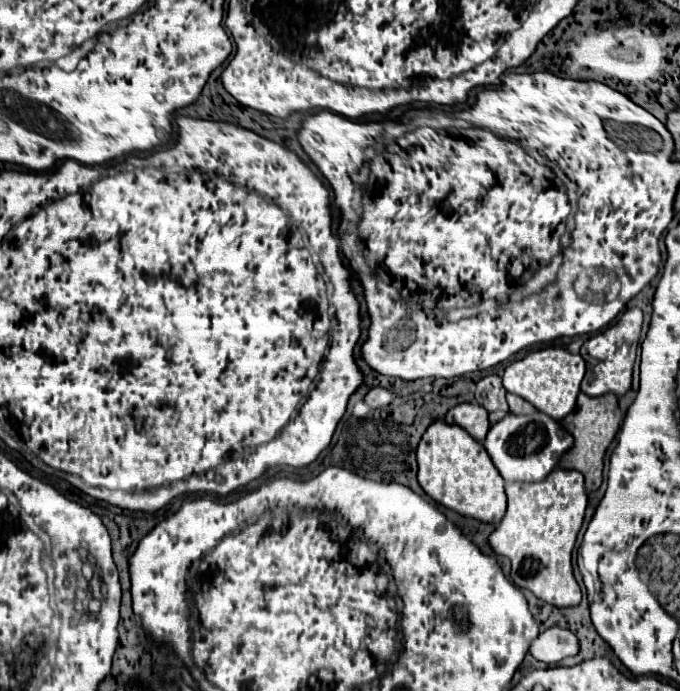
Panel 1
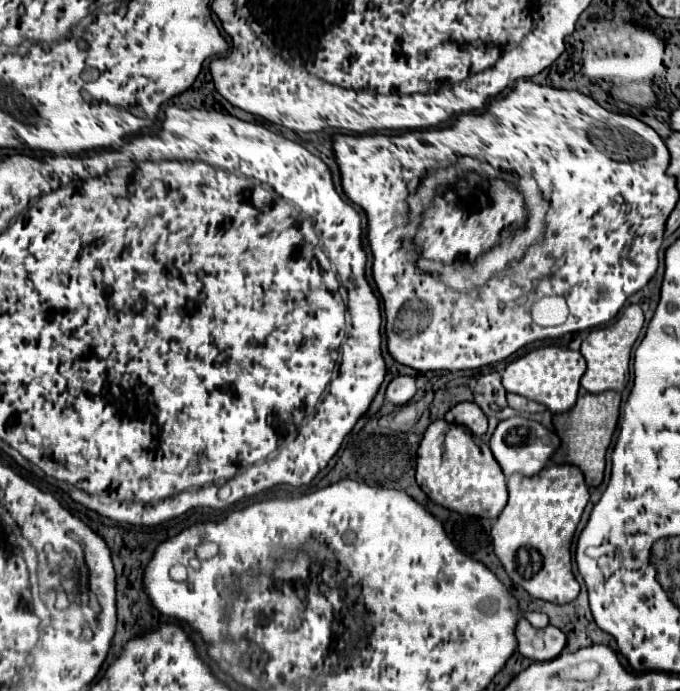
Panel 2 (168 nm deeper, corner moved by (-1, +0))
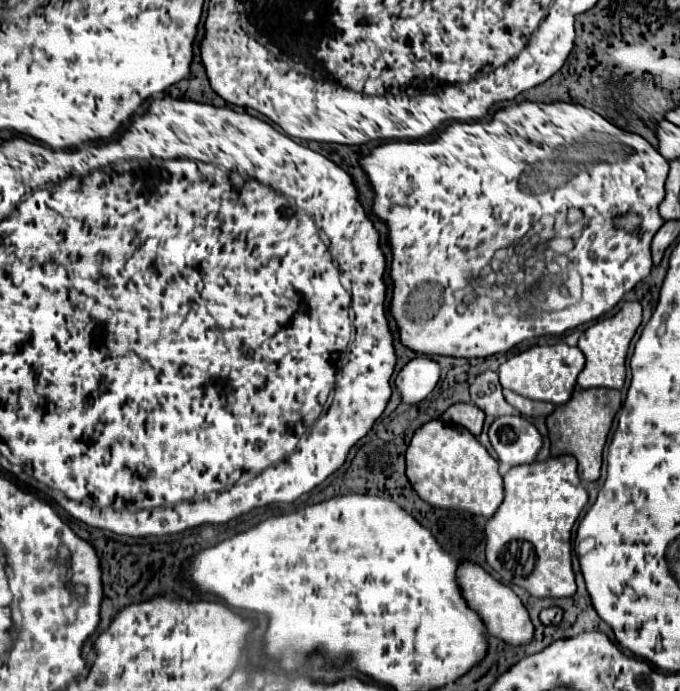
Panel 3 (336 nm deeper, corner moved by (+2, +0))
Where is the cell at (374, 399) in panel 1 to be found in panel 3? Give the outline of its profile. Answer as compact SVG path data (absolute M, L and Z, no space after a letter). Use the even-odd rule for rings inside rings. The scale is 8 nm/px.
M430 358L410 360L396 376L396 388L402 392L406 404L424 400L440 380L440 366Z

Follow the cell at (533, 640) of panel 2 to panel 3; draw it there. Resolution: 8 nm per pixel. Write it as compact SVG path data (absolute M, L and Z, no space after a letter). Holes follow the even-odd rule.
M468 560L458 562L456 574L458 574L458 584L460 584L462 598L482 618L490 636L496 636L496 638L504 640L506 644L526 644L528 640L532 640L534 626L528 618L528 610L524 608L520 598L512 592L510 586L494 580L480 564L468 562Z

